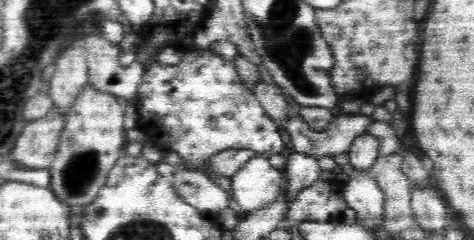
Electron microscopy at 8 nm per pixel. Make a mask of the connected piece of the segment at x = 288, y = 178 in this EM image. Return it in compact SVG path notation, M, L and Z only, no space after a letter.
M301 152L292 153L287 159L284 167L285 183L287 183L287 197L291 203L303 186L307 187L319 179L322 169L317 158Z

